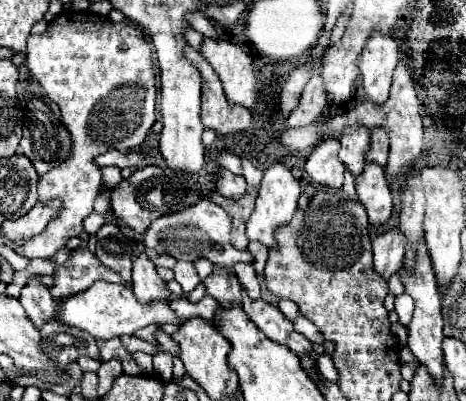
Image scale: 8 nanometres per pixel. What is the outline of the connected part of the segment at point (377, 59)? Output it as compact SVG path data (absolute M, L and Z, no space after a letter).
M375 33L359 57L359 69L363 77L363 91L367 99L383 105L389 97L393 71L399 61L399 51L391 35Z

